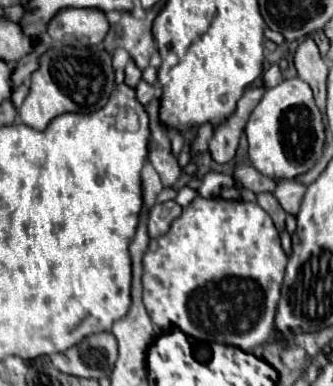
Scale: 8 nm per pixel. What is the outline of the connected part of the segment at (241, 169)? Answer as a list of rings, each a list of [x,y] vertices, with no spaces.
[[[236,164],[234,168],[234,178],[242,182],[242,186],[246,186],[252,192],[274,192],[276,182],[268,176],[264,176],[262,172],[258,172],[254,166],[246,166],[246,164]]]

